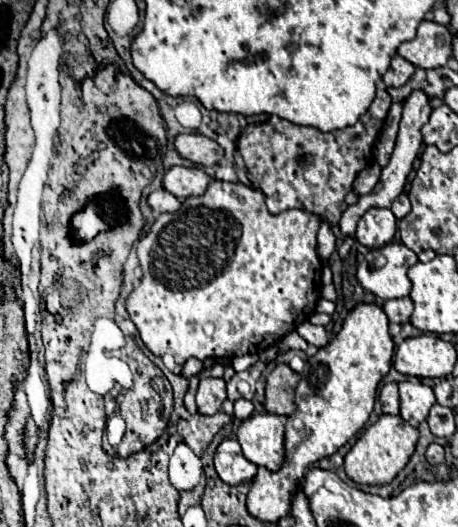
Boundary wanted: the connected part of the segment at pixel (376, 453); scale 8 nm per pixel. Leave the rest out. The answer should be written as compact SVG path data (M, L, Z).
M383 414L375 424L371 424L359 440L345 454L345 472L357 484L389 484L409 462L415 452L419 430L405 422L401 416Z

